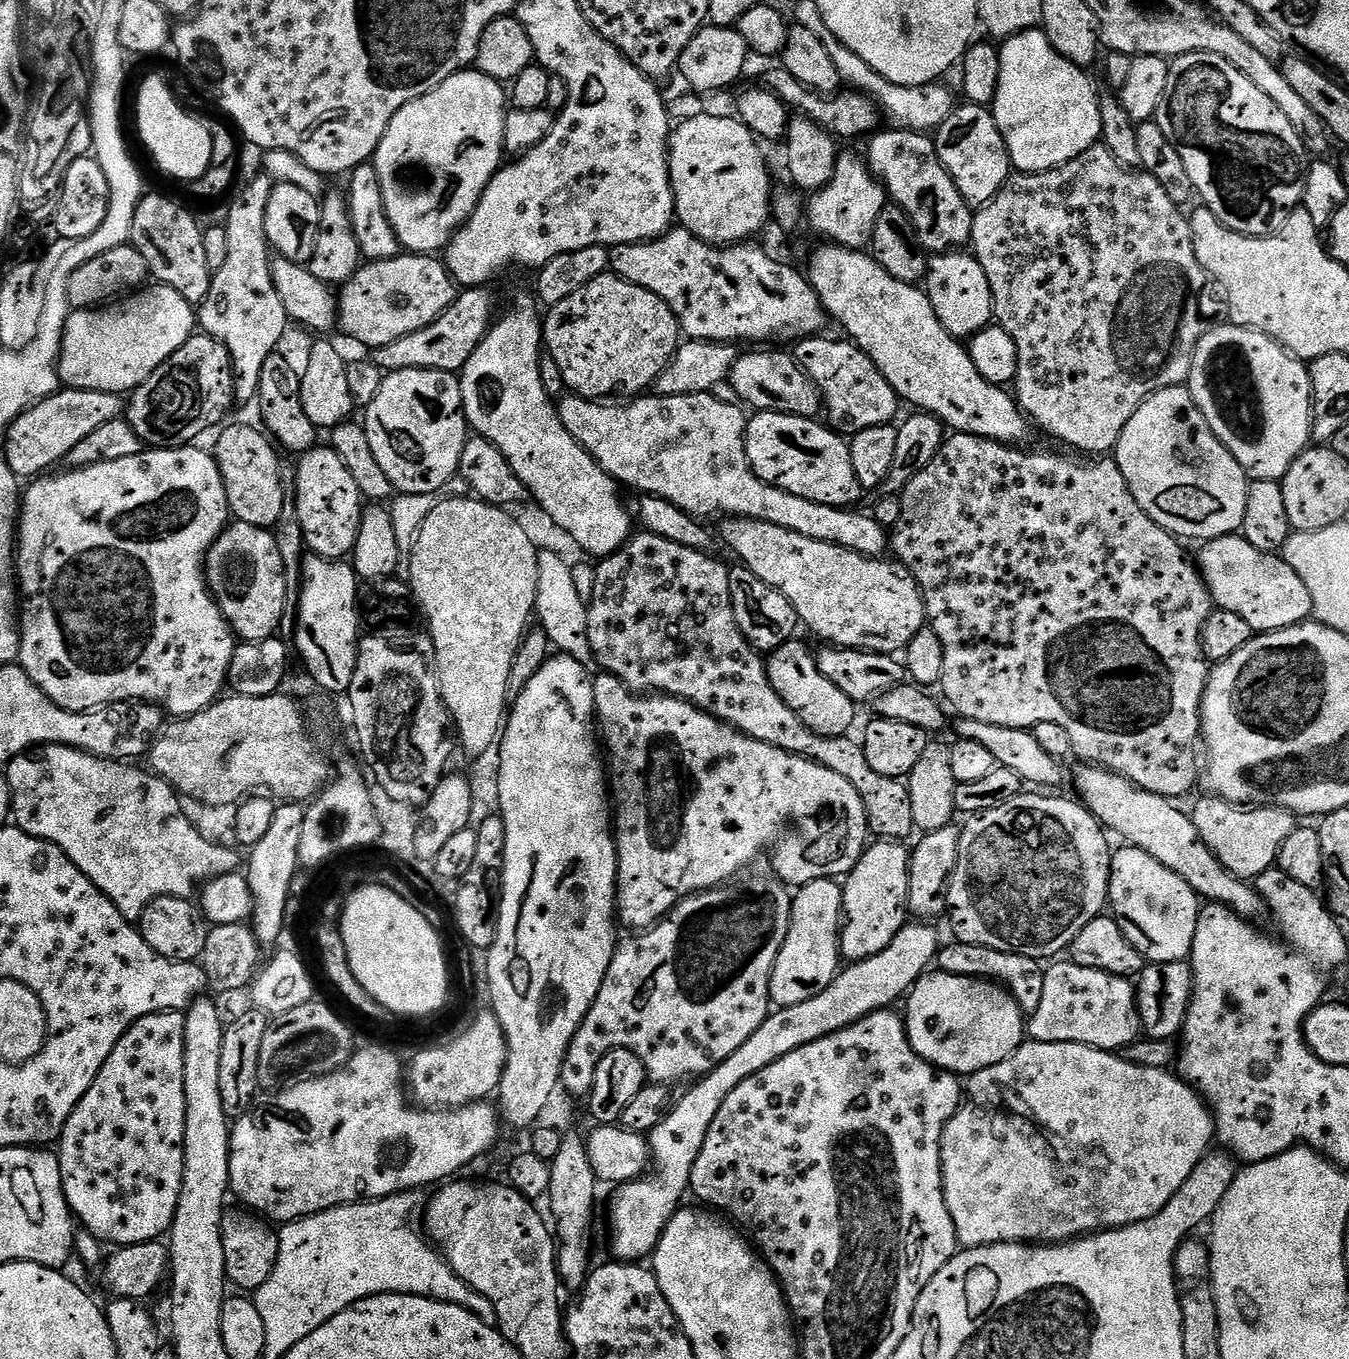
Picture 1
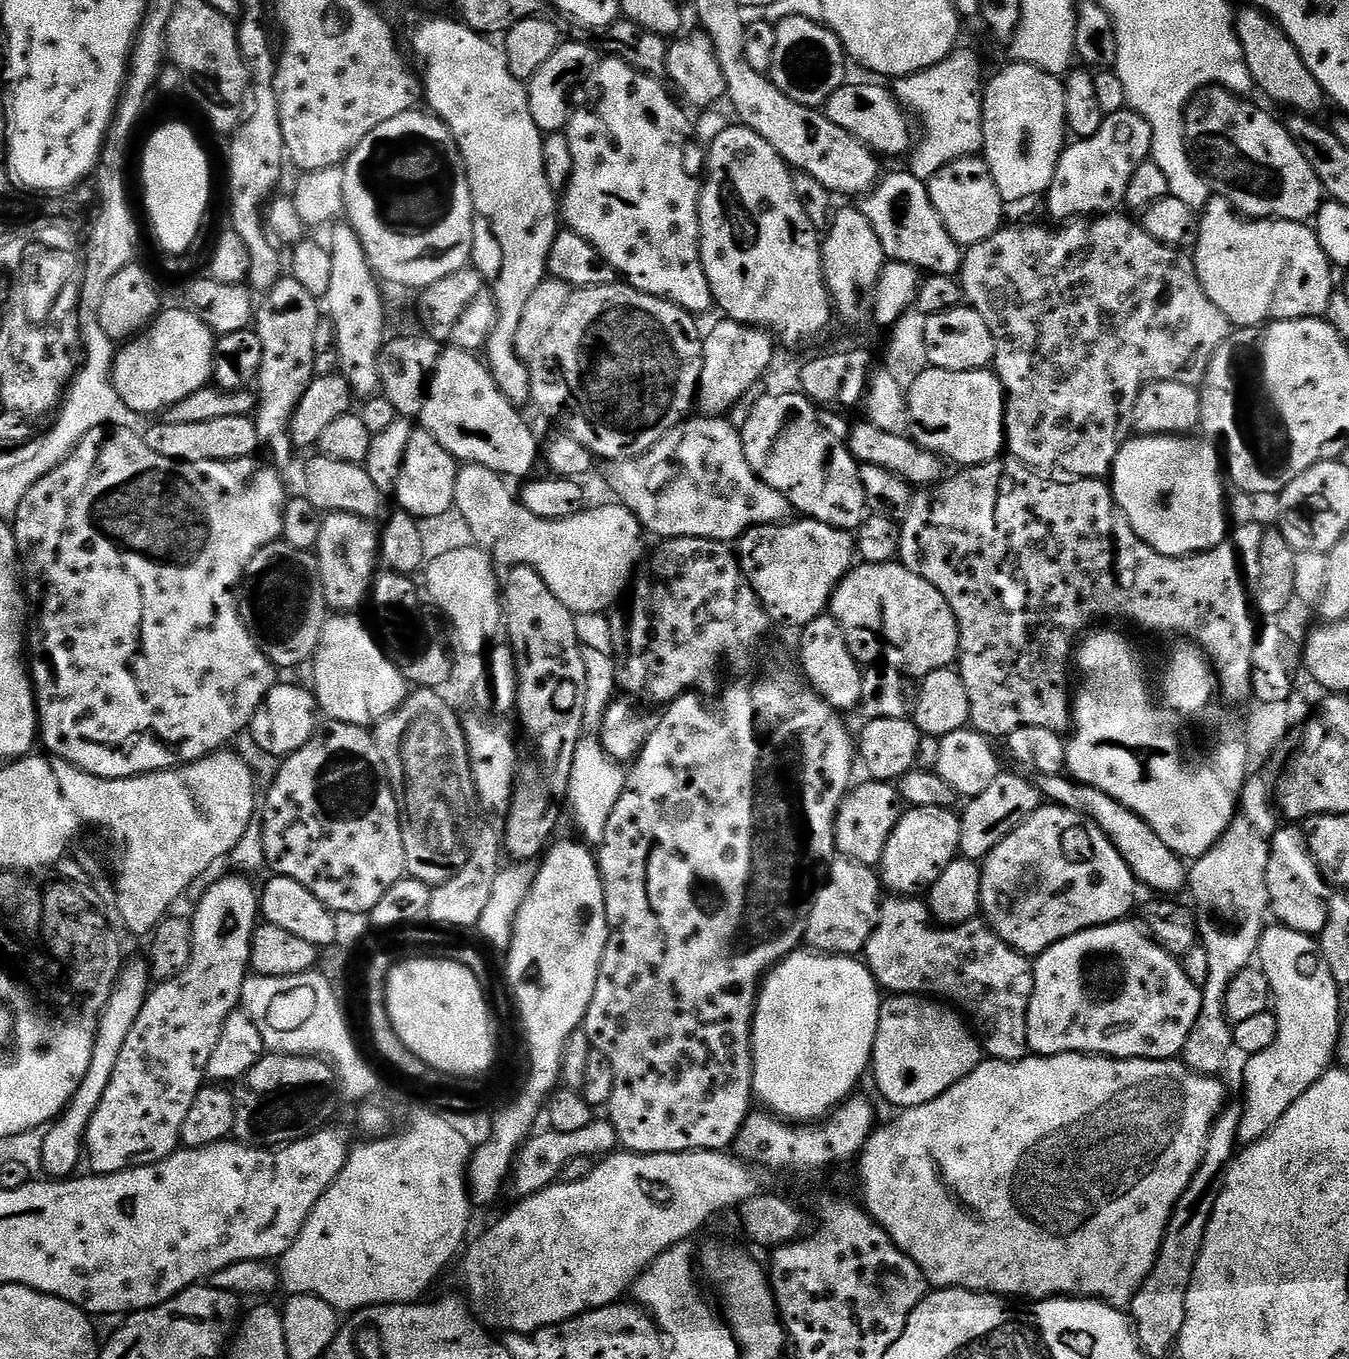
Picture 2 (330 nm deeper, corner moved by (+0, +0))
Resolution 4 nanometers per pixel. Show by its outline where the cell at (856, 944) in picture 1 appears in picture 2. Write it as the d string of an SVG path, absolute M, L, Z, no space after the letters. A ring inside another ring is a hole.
M938 806L908 808L901 811L900 820L886 842L886 850L882 850L878 865L880 883L889 893L915 897L938 882L942 870L957 859L959 851L960 818L953 809Z

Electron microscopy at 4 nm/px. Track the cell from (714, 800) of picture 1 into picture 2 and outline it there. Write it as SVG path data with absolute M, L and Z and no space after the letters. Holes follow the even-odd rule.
M878 780L863 783L857 783L849 791L836 812L836 851L845 860L876 866L882 858L882 850L886 850L886 842L894 826L900 820L902 801L891 783Z

